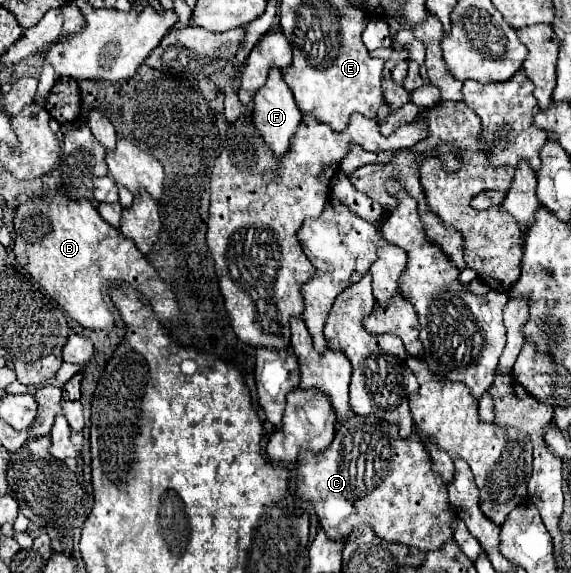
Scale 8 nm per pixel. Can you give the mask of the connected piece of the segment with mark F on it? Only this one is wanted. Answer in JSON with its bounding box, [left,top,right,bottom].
[252,69,302,159]

